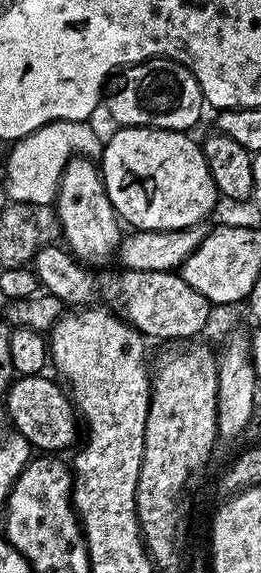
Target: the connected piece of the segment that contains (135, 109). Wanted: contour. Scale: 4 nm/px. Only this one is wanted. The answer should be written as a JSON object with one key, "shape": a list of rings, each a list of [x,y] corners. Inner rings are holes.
{"shape":[[[158,55],[149,61],[141,61],[137,65],[127,65],[124,69],[114,73],[103,90],[103,109],[113,116],[112,124],[117,127],[139,125],[151,129],[189,131],[201,117],[203,98],[199,83],[188,65],[181,65],[169,57]]]}

